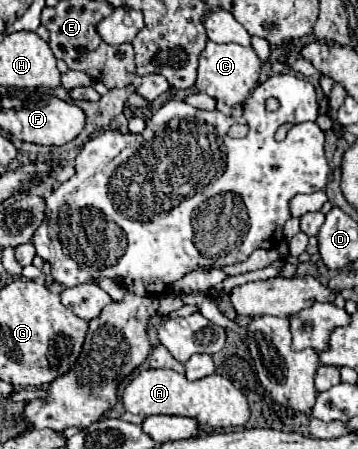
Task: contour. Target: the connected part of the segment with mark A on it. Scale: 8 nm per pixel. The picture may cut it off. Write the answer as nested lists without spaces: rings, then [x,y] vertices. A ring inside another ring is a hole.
[[[140,370],[132,382],[126,386],[122,396],[126,412],[152,416],[152,414],[172,414],[172,416],[190,416],[196,418],[200,426],[210,428],[232,428],[244,426],[250,418],[248,398],[238,390],[232,380],[218,374],[200,378],[196,382],[186,380],[186,376],[174,370]]]

